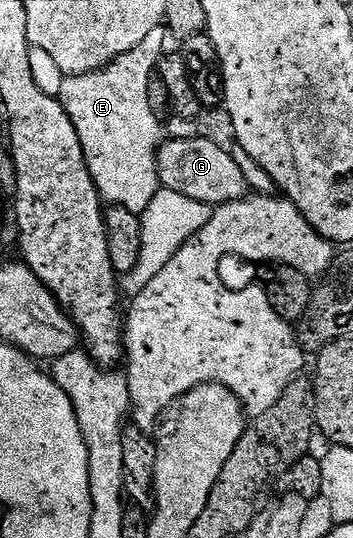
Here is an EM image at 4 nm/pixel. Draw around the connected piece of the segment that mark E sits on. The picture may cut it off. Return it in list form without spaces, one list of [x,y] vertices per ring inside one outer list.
[[[164,26],[151,29],[131,53],[123,53],[97,71],[65,77],[59,96],[67,117],[71,117],[71,125],[75,125],[75,133],[79,133],[87,169],[102,200],[138,216],[151,205],[151,197],[161,187],[157,150],[165,142],[167,132],[160,117],[153,112],[155,103],[149,82],[155,77],[158,61],[166,54],[165,39]]]

